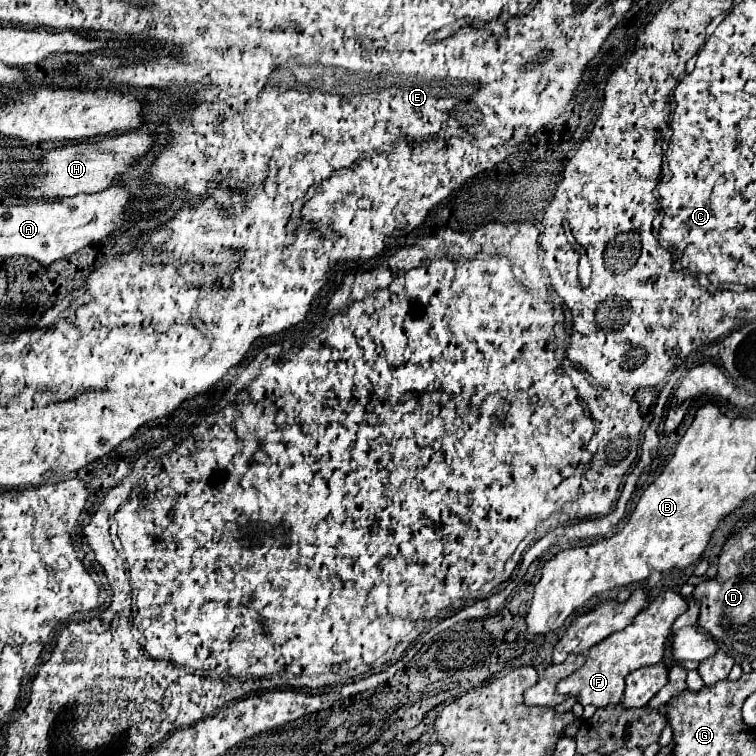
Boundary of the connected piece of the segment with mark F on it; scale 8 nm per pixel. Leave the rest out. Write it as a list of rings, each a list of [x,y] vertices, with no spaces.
[[[673,591],[661,593],[659,597],[651,601],[647,609],[643,609],[633,619],[631,625],[627,625],[623,631],[617,631],[609,635],[607,639],[603,639],[601,643],[597,643],[595,647],[591,647],[585,665],[577,669],[571,677],[559,681],[557,691],[561,695],[575,697],[583,707],[593,705],[597,709],[599,707],[603,709],[607,705],[621,703],[623,689],[625,689],[625,677],[643,665],[655,665],[663,661],[665,643],[667,643],[671,625],[685,611],[687,611],[687,601],[679,593],[673,593]]]

